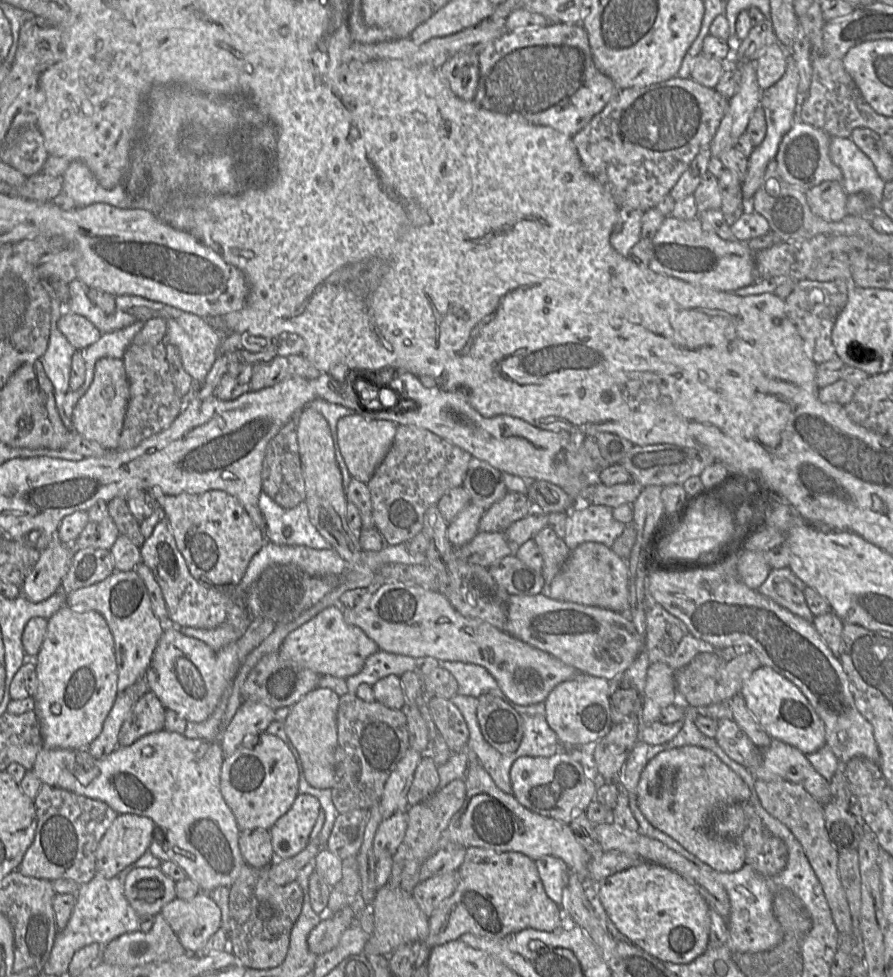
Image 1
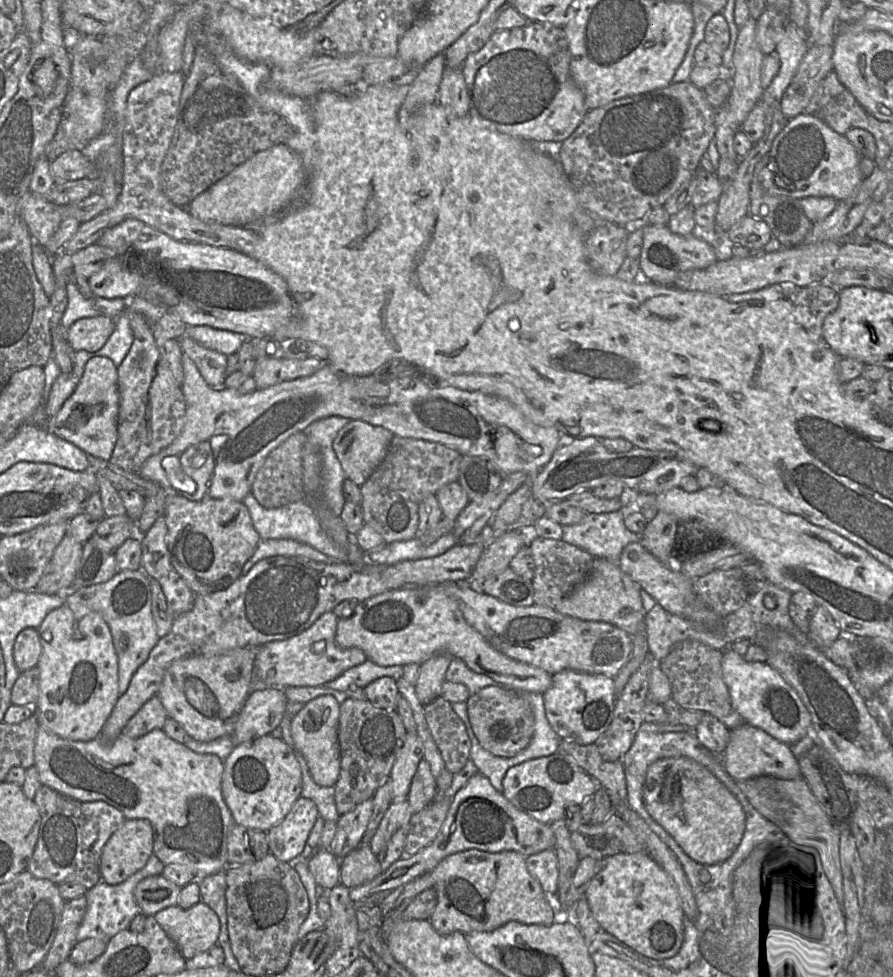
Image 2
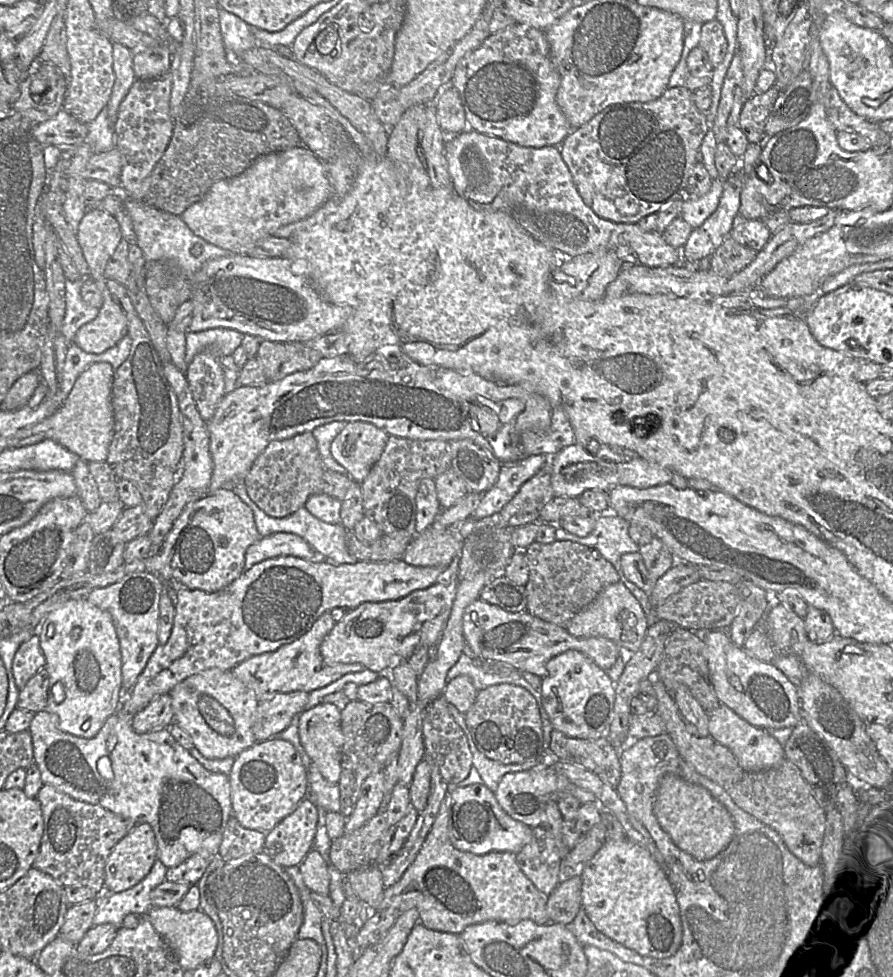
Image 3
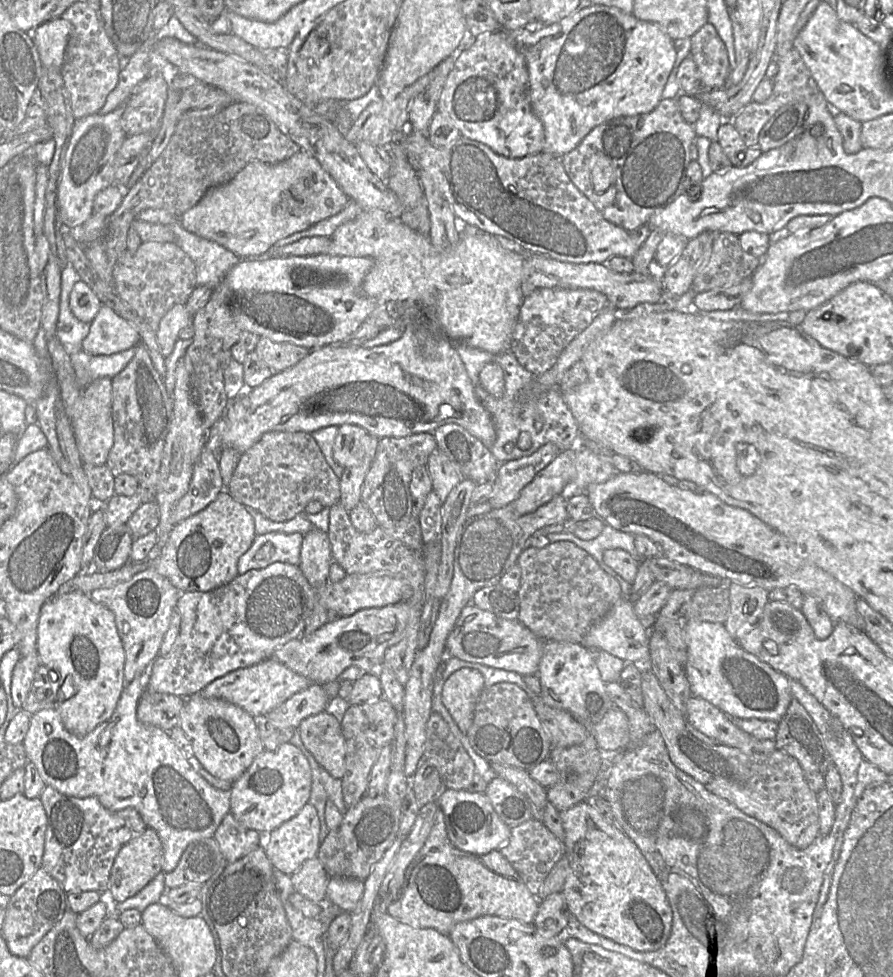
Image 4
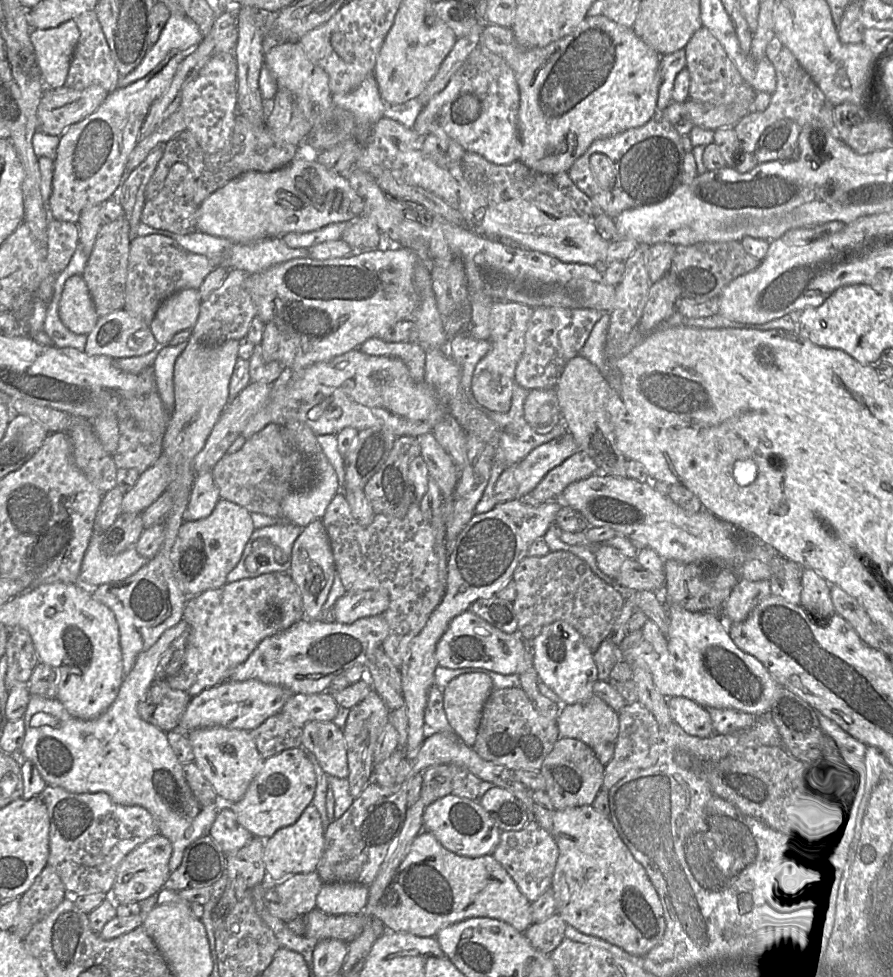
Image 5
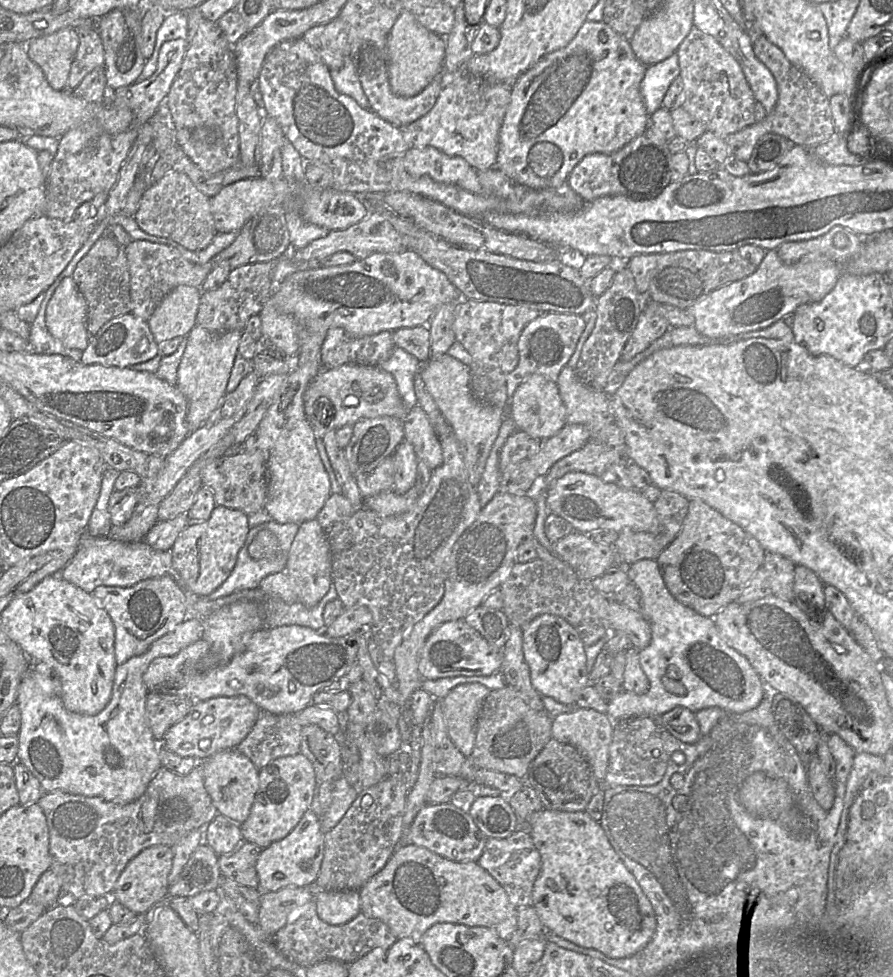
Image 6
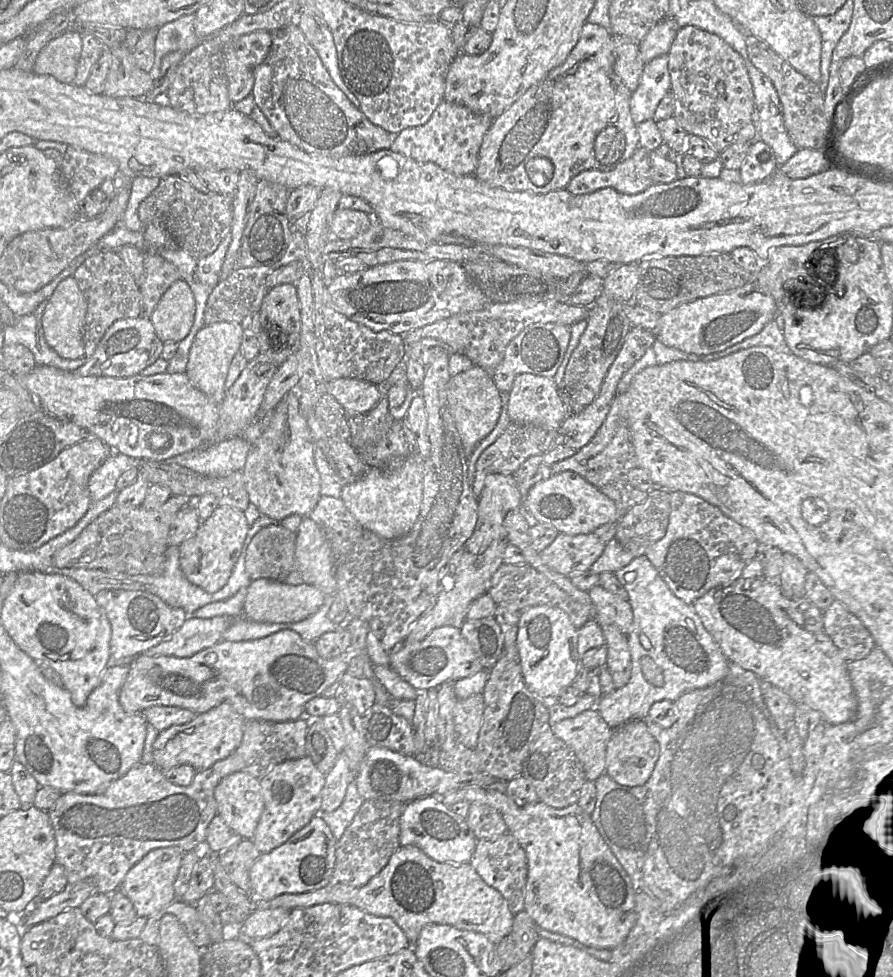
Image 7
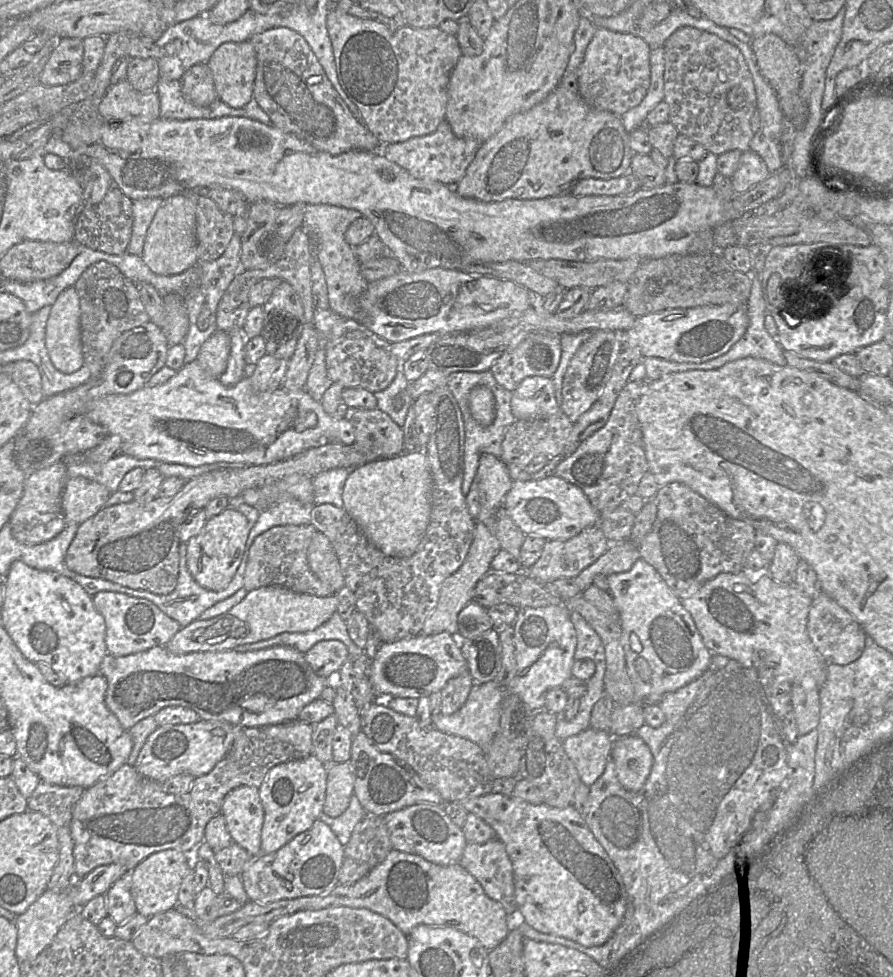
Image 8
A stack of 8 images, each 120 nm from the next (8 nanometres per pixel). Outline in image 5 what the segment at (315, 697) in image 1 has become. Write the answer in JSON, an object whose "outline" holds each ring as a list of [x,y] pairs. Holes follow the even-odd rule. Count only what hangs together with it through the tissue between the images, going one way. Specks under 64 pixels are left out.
{"outline":[[[311,721],[304,725],[302,745],[317,759],[327,776],[348,777],[346,743],[343,730],[331,722]]]}

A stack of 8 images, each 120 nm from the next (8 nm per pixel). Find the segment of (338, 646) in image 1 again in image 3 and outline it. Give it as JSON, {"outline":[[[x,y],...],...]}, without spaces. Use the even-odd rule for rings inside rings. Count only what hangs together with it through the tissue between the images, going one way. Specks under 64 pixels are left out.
{"outline":[[[329,612],[322,614],[310,630],[296,641],[283,645],[273,652],[255,655],[236,665],[232,669],[234,676],[255,693],[259,702],[278,693],[296,691],[309,693],[327,686],[348,673],[363,671],[365,667],[359,663],[328,665],[324,662],[320,646],[335,624]]]}

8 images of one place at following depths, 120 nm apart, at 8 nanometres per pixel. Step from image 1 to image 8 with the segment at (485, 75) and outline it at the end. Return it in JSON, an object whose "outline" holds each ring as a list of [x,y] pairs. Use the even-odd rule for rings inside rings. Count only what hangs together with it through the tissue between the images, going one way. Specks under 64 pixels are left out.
{"outline":[[[447,120],[429,135],[412,137],[404,142],[381,144],[380,151],[388,160],[406,169],[413,177],[442,184],[455,184],[464,176],[481,143],[474,138],[457,137]]]}

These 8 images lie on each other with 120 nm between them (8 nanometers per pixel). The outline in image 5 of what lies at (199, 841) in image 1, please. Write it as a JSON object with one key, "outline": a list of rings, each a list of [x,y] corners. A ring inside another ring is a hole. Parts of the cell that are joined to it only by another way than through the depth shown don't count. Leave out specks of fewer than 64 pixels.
{"outline":[[[185,620],[167,629],[146,651],[140,653],[131,671],[124,676],[117,697],[109,708],[98,717],[81,720],[71,716],[61,702],[40,695],[30,695],[24,713],[25,735],[17,757],[35,764],[48,785],[60,786],[73,793],[105,792],[119,805],[138,805],[150,812],[159,827],[161,835],[169,839],[172,855],[169,871],[174,872],[181,864],[185,849],[197,839],[208,835],[220,806],[202,805],[192,793],[168,739],[167,733],[146,722],[138,714],[138,704],[144,698],[150,684],[159,676],[159,661],[174,639],[188,629]]]}

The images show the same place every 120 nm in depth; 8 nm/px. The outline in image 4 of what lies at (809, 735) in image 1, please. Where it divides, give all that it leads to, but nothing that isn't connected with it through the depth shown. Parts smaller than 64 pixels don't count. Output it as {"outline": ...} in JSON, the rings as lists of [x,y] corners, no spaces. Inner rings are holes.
{"outline":[[[684,620],[687,662],[684,672],[692,696],[710,702],[730,718],[779,722],[793,698],[790,679],[745,651],[729,634],[724,624]]]}

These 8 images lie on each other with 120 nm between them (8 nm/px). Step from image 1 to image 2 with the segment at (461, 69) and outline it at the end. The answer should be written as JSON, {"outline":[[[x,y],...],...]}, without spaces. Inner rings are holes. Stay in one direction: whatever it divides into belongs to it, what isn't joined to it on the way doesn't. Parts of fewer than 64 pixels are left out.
{"outline":[[[446,68],[438,91],[438,103],[459,117],[468,115],[469,96],[460,68]]]}

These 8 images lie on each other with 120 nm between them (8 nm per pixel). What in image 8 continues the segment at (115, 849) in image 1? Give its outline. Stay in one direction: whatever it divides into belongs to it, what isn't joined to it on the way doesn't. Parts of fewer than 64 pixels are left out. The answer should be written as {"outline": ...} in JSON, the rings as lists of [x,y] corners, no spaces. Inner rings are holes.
{"outline":[[[176,849],[162,850],[151,854],[129,872],[130,890],[139,914],[151,917],[175,908],[180,885],[191,868],[191,854]]]}

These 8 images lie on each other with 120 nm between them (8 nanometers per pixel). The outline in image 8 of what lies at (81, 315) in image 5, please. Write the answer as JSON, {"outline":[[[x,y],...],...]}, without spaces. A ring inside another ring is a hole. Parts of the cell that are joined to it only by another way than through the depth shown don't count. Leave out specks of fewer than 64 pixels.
{"outline":[[[74,286],[66,288],[52,305],[46,325],[46,348],[57,370],[70,374],[84,365],[80,303]]]}

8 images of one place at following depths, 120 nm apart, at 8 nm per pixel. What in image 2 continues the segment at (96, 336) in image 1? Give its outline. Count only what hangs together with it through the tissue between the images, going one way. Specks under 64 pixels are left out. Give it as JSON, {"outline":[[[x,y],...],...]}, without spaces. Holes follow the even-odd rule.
{"outline":[[[107,316],[81,318],[66,330],[66,339],[74,351],[100,350],[115,328],[115,319]]]}

